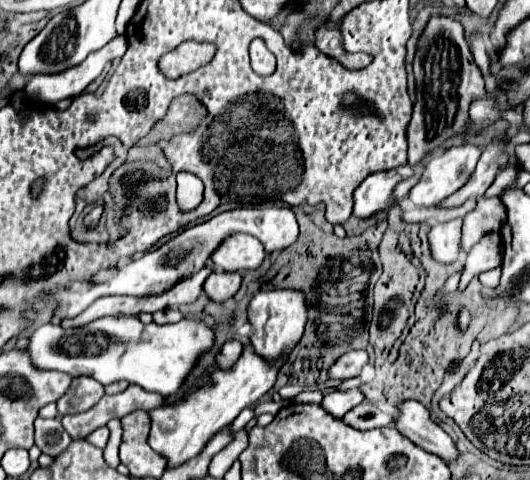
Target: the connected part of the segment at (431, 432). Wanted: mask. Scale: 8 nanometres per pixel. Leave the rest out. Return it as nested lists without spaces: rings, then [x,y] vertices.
[[[404,401],[400,405],[400,417],[396,421],[396,429],[404,433],[418,447],[442,457],[444,461],[452,461],[460,457],[460,451],[452,437],[430,419],[426,407],[418,401]]]

